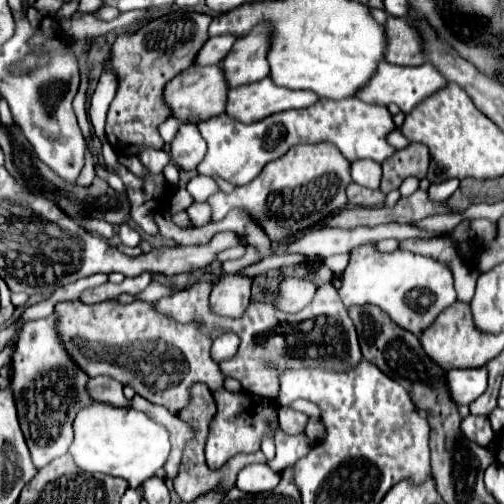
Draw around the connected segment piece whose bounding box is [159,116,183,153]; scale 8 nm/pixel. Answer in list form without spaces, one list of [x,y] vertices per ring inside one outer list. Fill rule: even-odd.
[[[173,116],[173,118],[167,118],[167,120],[159,126],[159,134],[161,134],[161,138],[166,142],[163,150],[167,153],[170,153],[170,143],[173,140],[173,136],[175,136],[175,132],[179,130],[179,124],[183,124],[183,122],[181,122],[181,120],[175,120],[175,116]]]

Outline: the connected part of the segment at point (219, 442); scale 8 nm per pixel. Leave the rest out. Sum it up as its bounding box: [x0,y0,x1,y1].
[205,390,273,468]

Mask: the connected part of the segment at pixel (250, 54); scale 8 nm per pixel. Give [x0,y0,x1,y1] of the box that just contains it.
[221,22,273,88]

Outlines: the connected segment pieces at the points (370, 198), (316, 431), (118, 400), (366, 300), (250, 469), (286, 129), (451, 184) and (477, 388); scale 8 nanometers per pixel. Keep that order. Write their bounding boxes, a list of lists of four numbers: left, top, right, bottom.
[[347,184,385,206],[305,418,325,442],[89,376,130,407],[339,244,457,336],[237,464,281,492],[197,98,397,186],[429,178,459,200],[447,366,487,404]]

